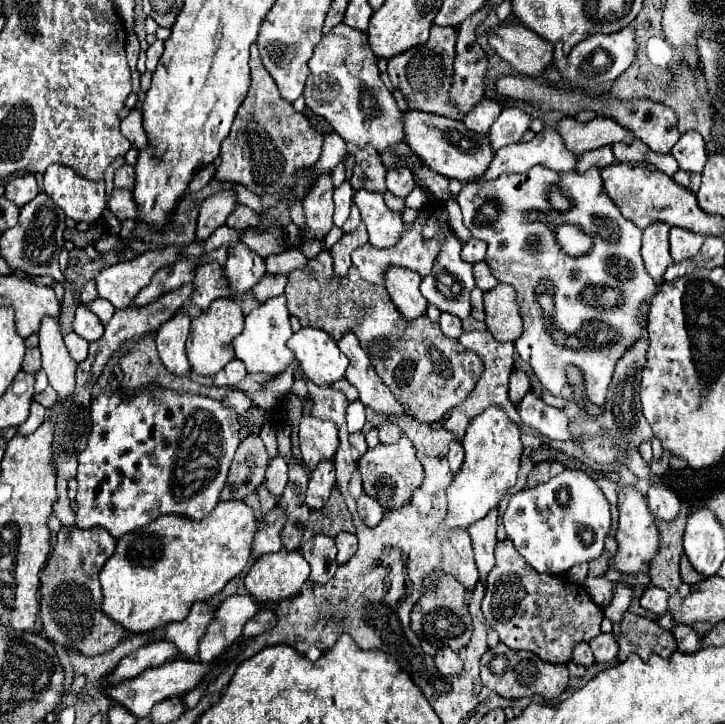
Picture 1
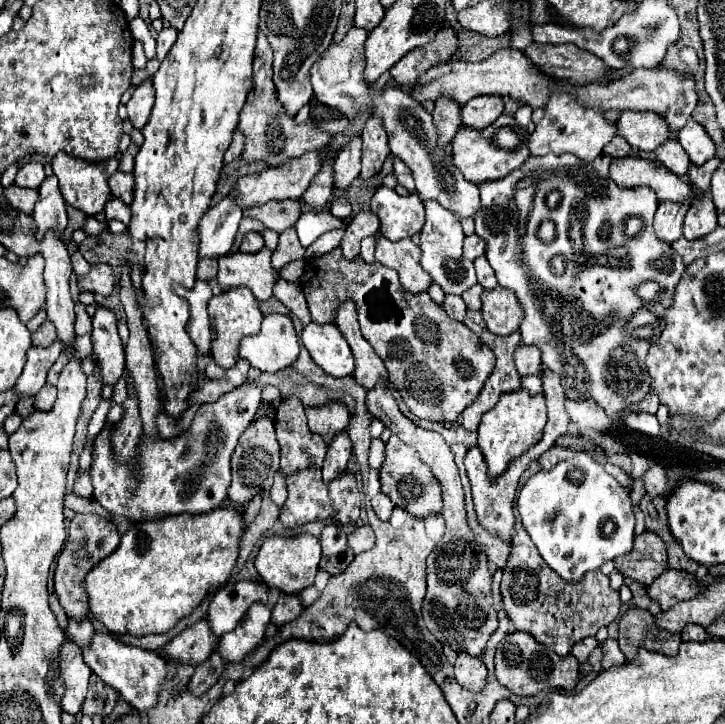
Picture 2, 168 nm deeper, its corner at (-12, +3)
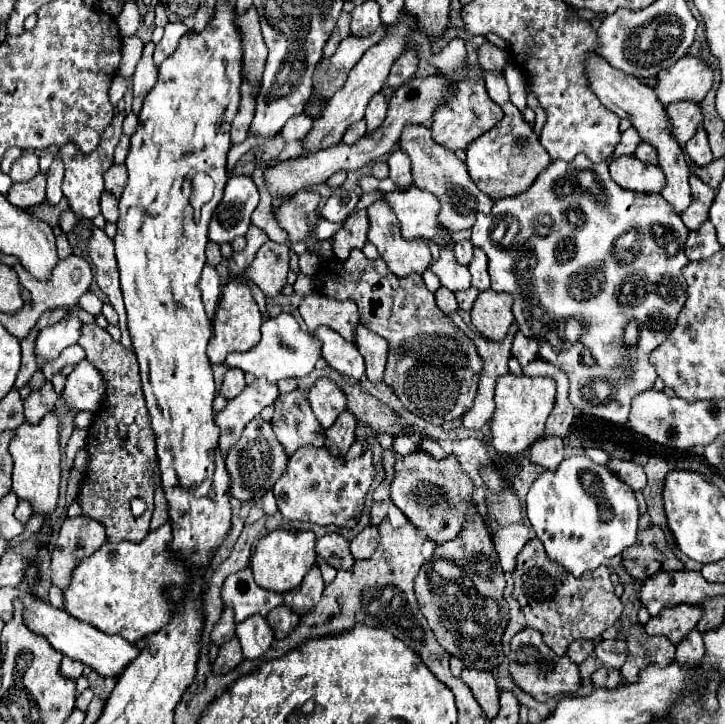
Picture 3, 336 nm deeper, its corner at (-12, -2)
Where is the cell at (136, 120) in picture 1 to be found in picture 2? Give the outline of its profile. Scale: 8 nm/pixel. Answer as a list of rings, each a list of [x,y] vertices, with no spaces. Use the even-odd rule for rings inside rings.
[[[146,78],[140,86],[136,86],[132,98],[128,100],[128,118],[134,128],[142,130],[142,126],[148,122],[150,110],[154,104],[154,88],[152,88],[152,78]]]

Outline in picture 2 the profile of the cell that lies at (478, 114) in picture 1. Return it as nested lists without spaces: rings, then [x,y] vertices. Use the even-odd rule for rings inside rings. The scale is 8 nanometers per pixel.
[[[478,96],[468,100],[464,106],[460,106],[462,126],[482,130],[490,126],[500,114],[504,112],[502,98],[498,96]]]

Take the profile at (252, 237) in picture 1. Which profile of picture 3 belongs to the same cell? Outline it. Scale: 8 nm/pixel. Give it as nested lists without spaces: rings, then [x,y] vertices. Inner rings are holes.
[[[208,241],[208,247],[206,247],[206,265],[216,267],[220,261],[222,261],[220,247],[218,245],[212,245],[212,241]]]

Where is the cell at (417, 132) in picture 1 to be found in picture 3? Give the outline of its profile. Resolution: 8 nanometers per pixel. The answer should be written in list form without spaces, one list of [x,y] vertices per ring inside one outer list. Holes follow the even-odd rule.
[[[484,73],[486,89],[492,95],[492,99],[504,109],[502,121],[498,121],[488,133],[472,141],[466,149],[466,167],[472,177],[472,181],[478,185],[480,191],[484,191],[490,199],[502,199],[516,193],[526,191],[532,181],[540,175],[540,171],[552,161],[548,153],[542,149],[538,135],[534,129],[526,123],[522,113],[510,103],[508,99],[508,87],[502,75]]]

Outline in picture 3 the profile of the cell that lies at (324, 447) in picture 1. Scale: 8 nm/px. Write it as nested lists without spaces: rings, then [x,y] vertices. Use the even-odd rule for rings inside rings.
[[[318,379],[314,383],[314,387],[308,393],[308,403],[314,411],[314,417],[324,429],[328,429],[346,409],[344,393],[330,379]]]

